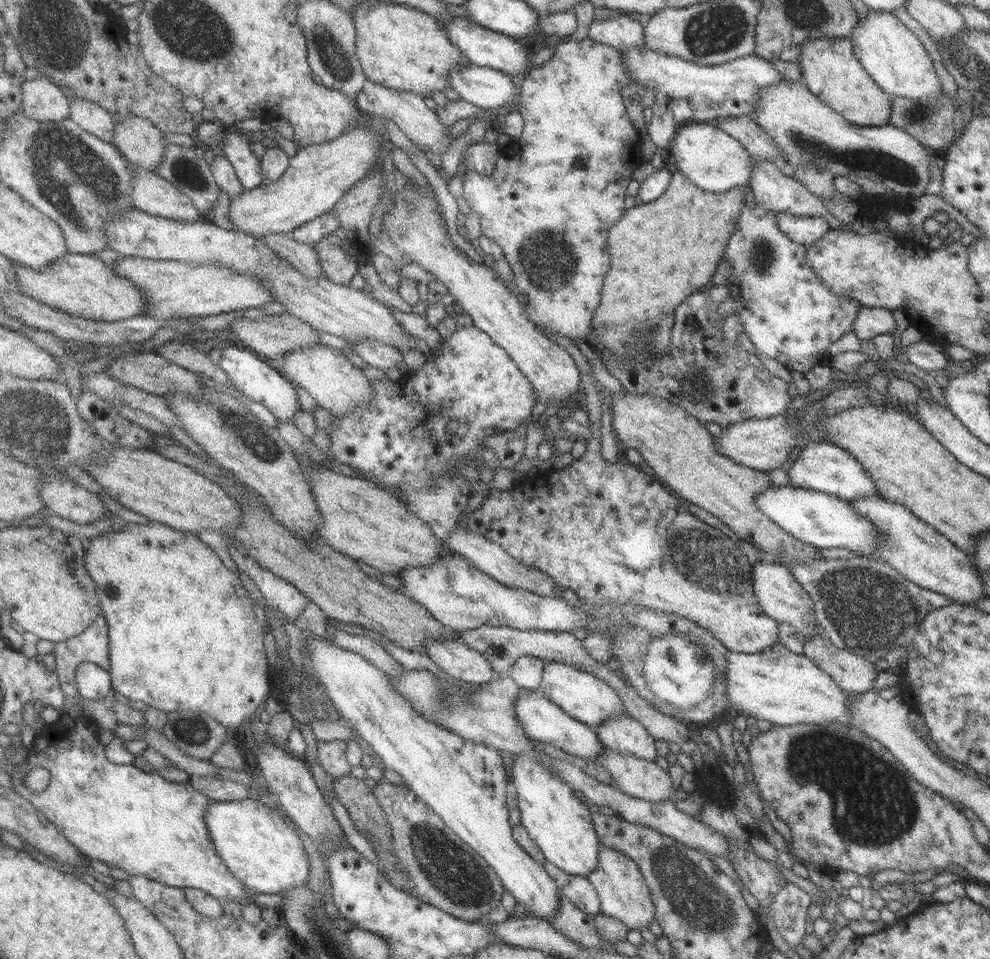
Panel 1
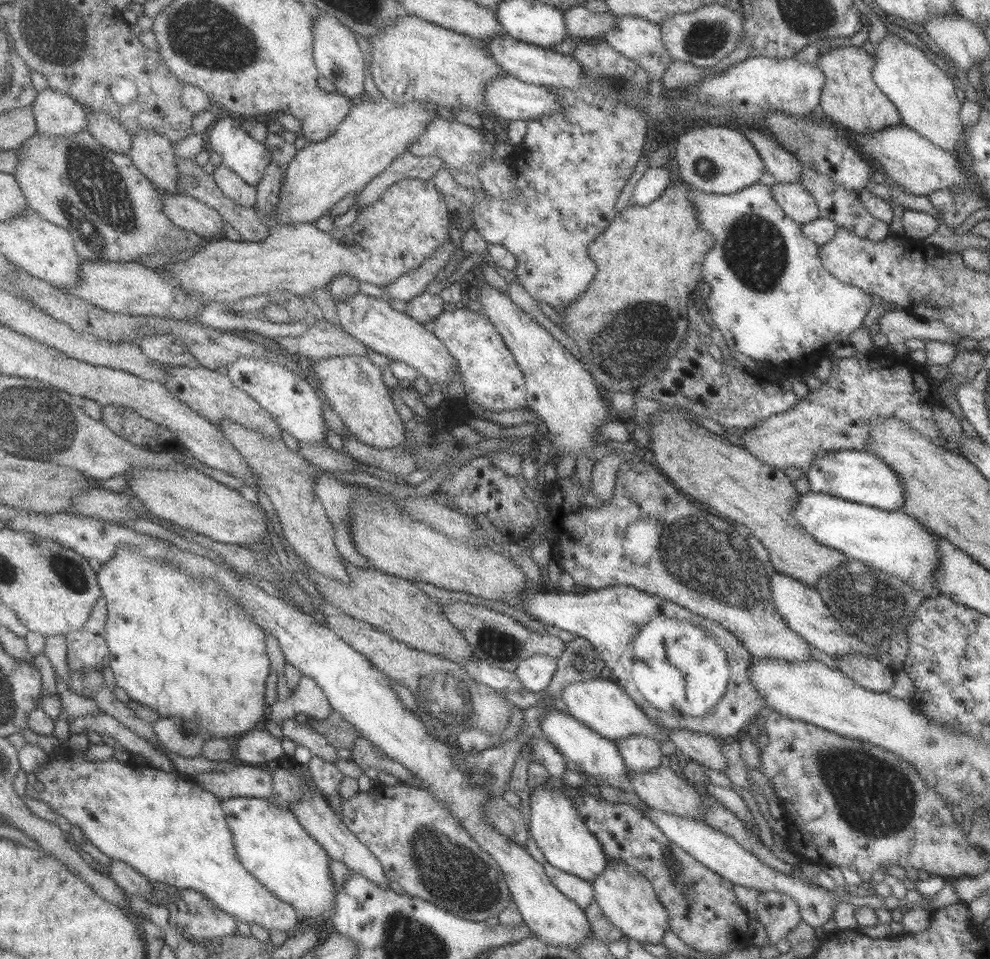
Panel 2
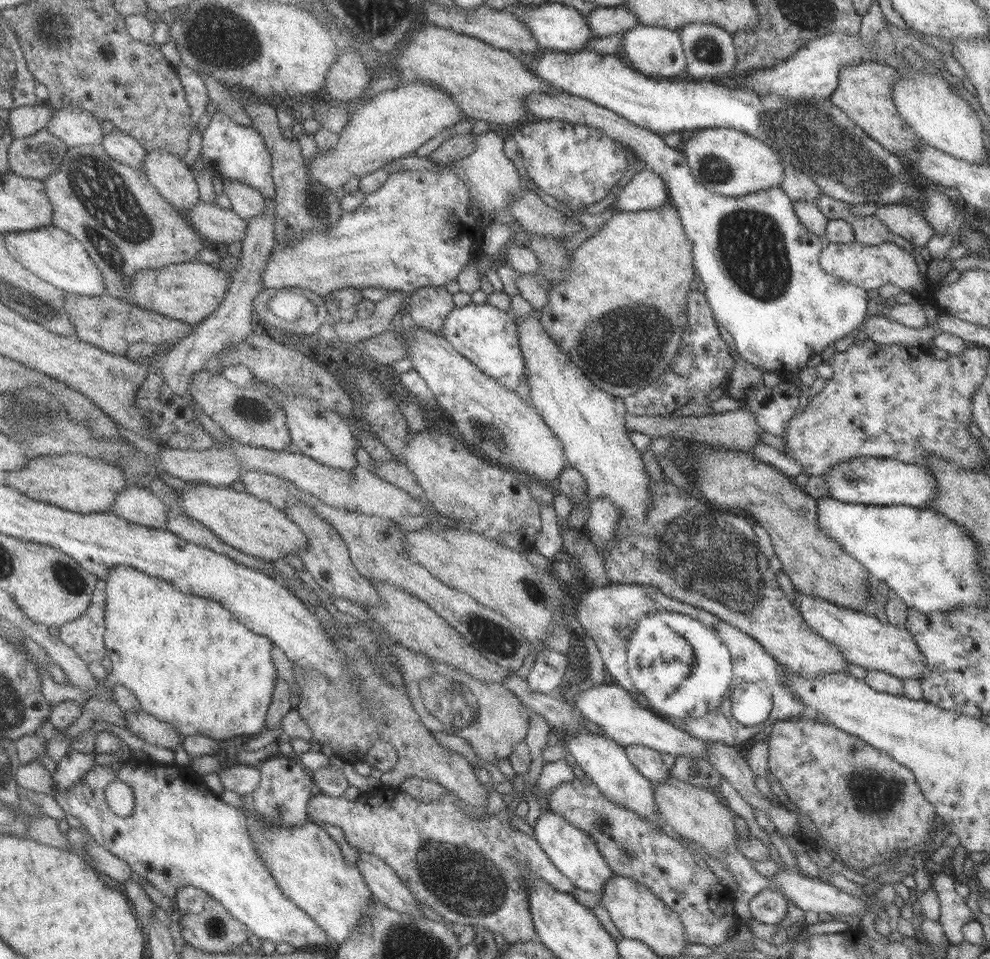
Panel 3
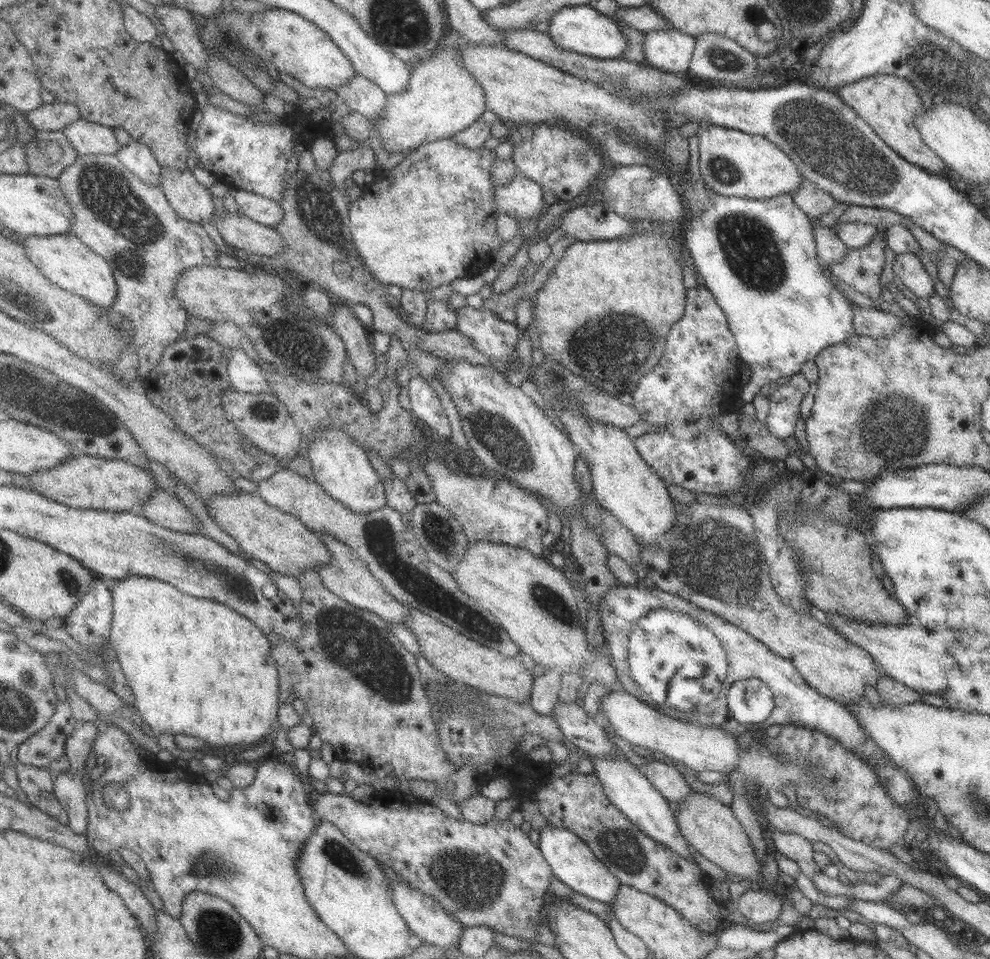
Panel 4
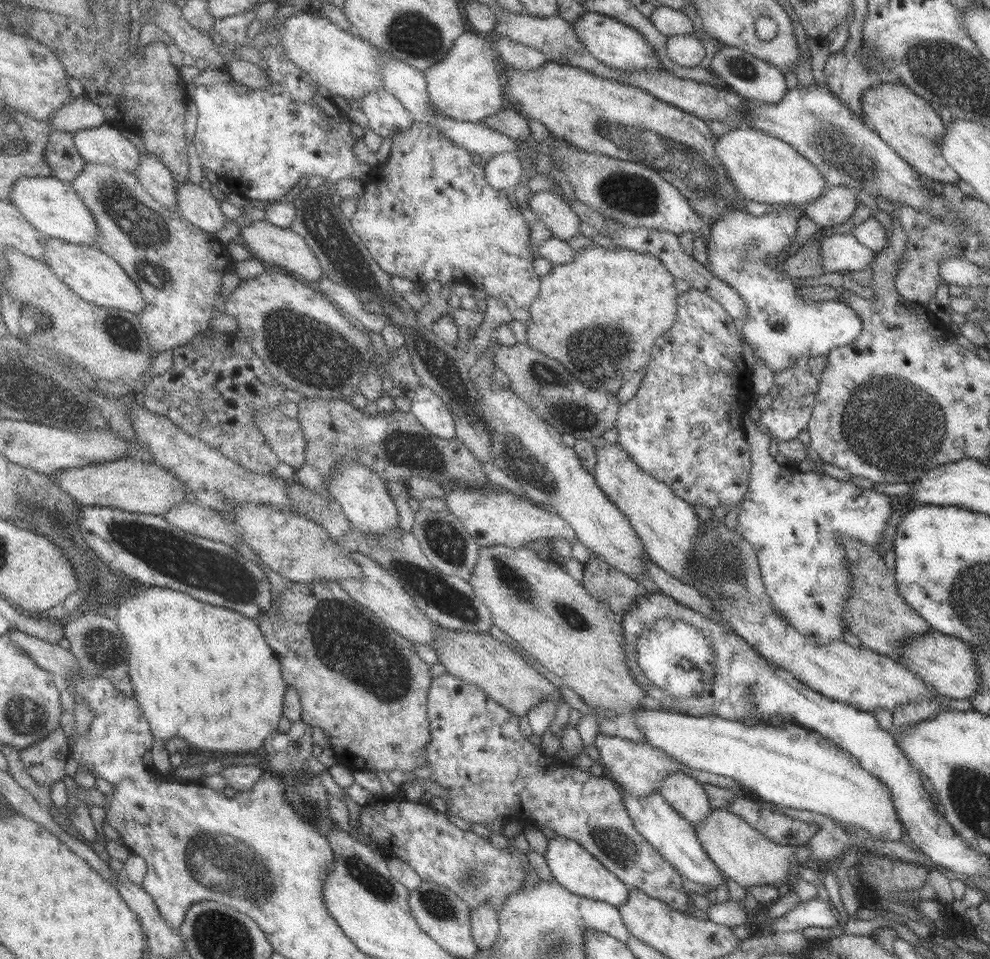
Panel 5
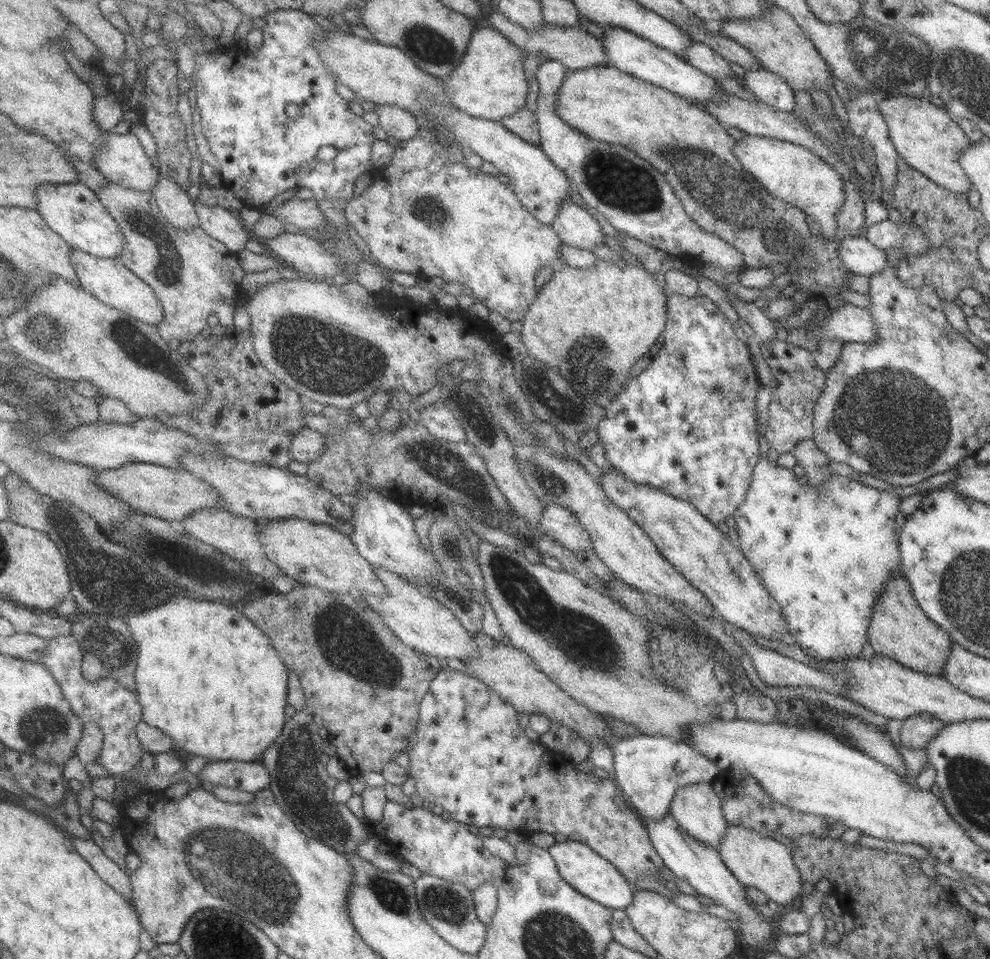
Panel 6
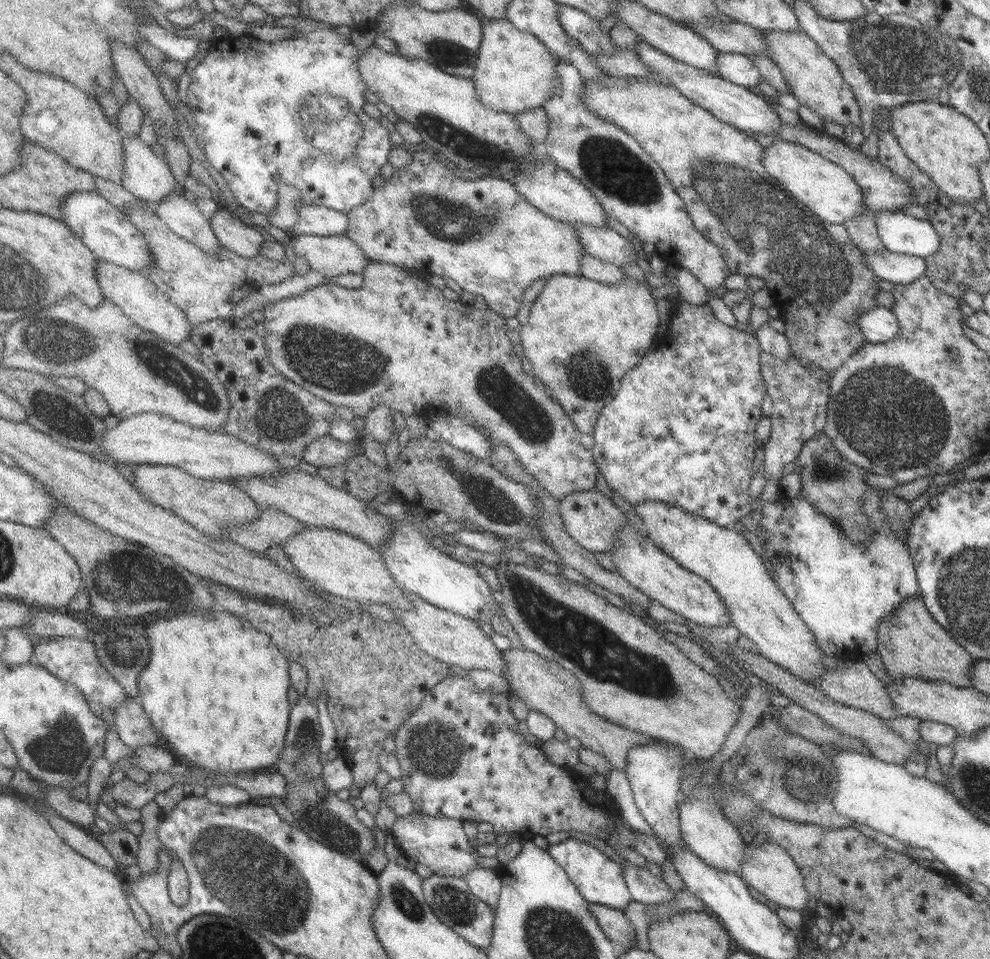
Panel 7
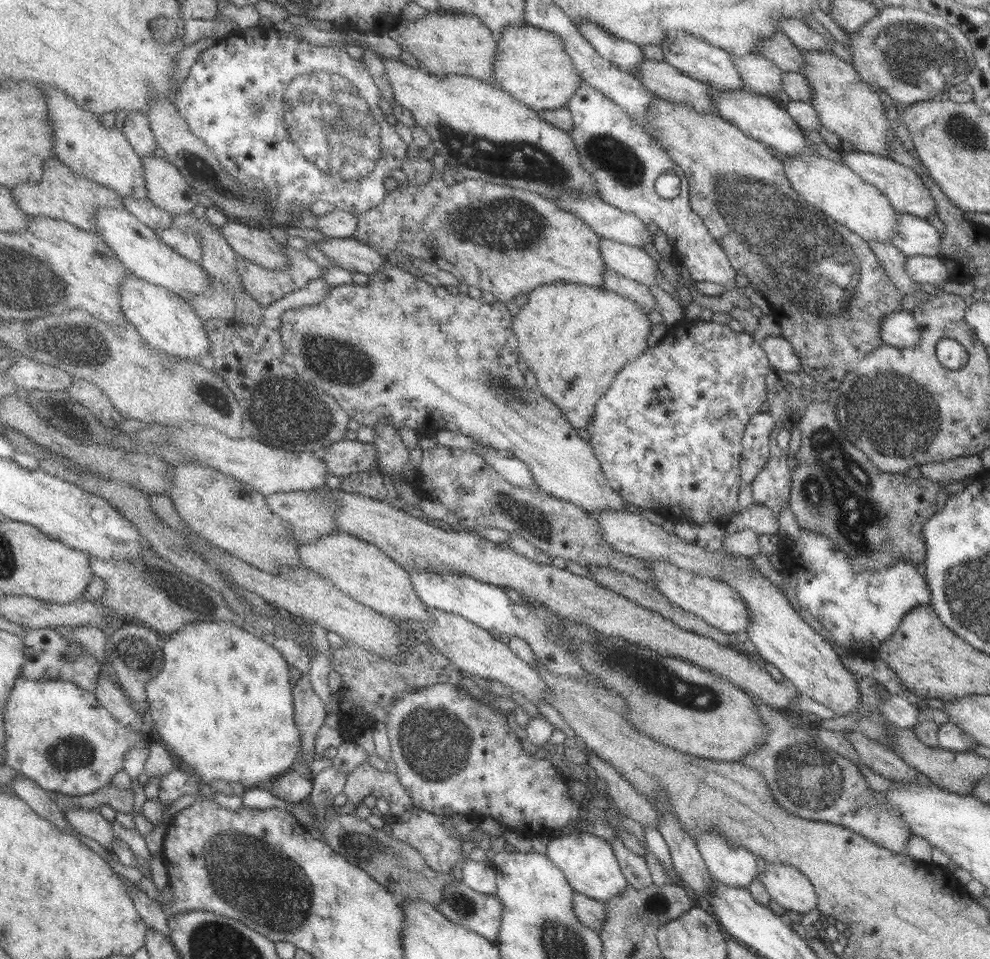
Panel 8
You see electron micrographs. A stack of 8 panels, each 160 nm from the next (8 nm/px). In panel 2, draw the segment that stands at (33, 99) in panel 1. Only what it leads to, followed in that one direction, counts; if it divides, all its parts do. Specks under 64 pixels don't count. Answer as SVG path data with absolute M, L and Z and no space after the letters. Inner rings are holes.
M49 87L42 91L33 107L40 133L70 136L89 130L91 109L60 90Z

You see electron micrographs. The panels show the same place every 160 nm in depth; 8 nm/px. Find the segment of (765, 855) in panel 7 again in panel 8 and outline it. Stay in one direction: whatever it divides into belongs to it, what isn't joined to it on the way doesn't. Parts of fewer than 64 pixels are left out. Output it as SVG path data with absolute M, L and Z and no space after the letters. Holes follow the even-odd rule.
M766 862L766 867L762 871L758 871L756 877L766 887L772 900L784 907L784 909L804 916L804 914L817 908L818 895L814 885L798 868L783 862Z

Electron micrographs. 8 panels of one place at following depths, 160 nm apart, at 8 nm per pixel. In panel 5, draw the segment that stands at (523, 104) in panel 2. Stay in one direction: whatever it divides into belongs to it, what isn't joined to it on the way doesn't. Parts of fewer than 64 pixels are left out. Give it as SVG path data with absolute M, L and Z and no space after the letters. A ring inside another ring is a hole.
M793 205L761 216L755 216L742 207L728 206L719 219L710 223L711 233L707 240L710 272L730 285L746 303L748 318L738 321L739 335L744 336L744 340L773 373L788 369L796 363L798 357L806 357L808 360L818 356L827 357L832 349L853 343L863 330L863 322L852 307L837 301L804 302L798 296L800 287L794 284L794 279L782 274L781 268L778 267L780 262L767 261L771 254L782 252L783 248L793 242L798 230L798 220L802 216L802 211Z

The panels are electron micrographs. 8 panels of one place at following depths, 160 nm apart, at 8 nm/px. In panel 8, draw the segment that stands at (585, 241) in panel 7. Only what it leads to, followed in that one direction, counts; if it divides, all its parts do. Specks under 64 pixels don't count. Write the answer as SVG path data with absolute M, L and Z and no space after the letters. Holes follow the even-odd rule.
M601 237L599 249L608 269L637 280L648 288L660 286L656 280L658 262L644 248Z

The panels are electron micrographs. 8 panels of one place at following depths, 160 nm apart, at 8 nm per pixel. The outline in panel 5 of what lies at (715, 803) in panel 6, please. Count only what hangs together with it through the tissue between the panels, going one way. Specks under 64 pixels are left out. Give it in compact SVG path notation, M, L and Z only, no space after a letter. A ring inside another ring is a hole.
M683 773L668 774L658 792L667 804L676 805L679 814L694 828L712 812L704 785Z

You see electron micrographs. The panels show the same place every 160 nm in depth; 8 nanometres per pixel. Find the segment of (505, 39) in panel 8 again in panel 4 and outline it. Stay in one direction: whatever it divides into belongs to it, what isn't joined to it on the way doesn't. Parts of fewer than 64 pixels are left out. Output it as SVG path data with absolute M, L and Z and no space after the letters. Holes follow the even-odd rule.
M460 41L437 53L436 57L416 65L408 88L400 94L387 94L379 119L372 123L386 152L400 153L418 148L427 142L453 137L480 120L487 110L484 91L475 78L461 65Z

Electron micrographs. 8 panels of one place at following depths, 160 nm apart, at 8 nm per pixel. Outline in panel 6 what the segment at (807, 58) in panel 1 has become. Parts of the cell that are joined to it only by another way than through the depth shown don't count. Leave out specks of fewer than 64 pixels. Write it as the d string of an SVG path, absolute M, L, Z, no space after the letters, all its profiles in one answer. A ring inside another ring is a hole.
M894 96L879 101L877 109L889 126L889 137L894 143L895 149L912 168L927 176L938 186L955 193L967 193L973 189L970 177L962 170L958 162L959 154L972 143L962 131L955 118L948 115L948 110L940 109L933 103L912 96Z

